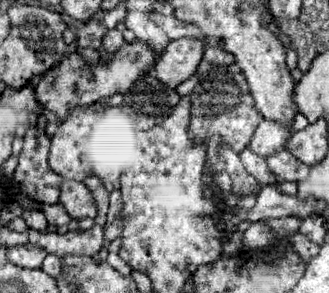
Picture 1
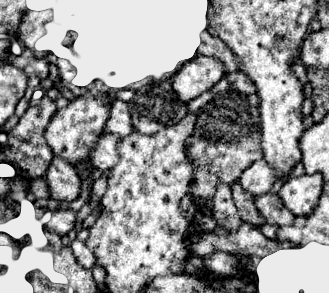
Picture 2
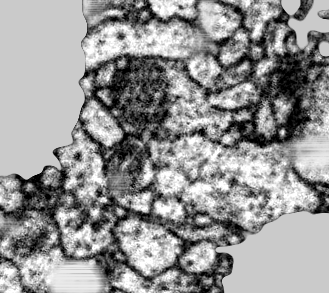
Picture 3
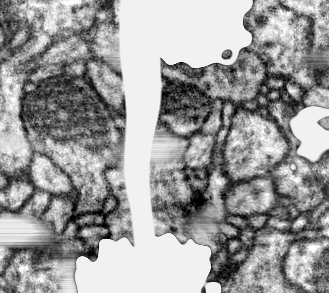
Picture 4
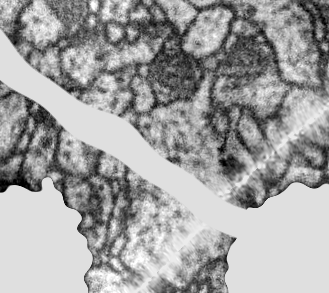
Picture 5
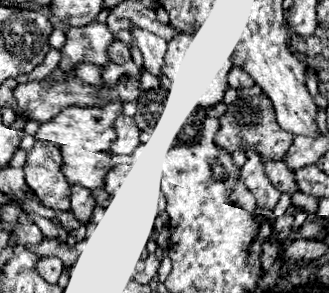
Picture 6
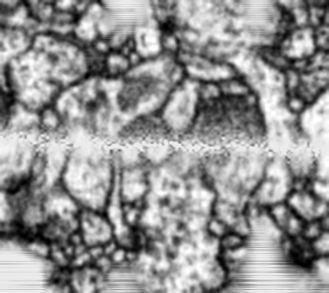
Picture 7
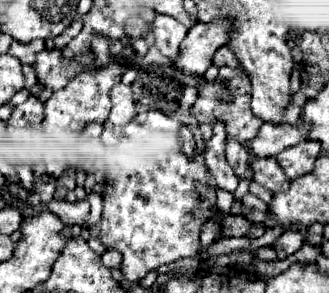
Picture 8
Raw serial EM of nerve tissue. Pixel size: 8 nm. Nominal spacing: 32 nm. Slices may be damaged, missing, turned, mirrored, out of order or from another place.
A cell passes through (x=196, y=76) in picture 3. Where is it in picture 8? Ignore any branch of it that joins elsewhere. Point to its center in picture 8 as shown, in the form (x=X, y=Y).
(x=273, y=139)

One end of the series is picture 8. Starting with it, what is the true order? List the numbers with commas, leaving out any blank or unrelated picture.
8, 6, 5, 1, 2, 3, 7, 4

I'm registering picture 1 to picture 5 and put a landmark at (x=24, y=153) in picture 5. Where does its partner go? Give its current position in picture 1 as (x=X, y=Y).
(x=17, y=158)

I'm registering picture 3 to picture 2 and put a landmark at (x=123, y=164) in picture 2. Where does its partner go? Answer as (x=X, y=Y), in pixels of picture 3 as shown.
(x=182, y=197)

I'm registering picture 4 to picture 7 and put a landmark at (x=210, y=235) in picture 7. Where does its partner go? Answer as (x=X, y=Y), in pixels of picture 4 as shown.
(x=112, y=212)

